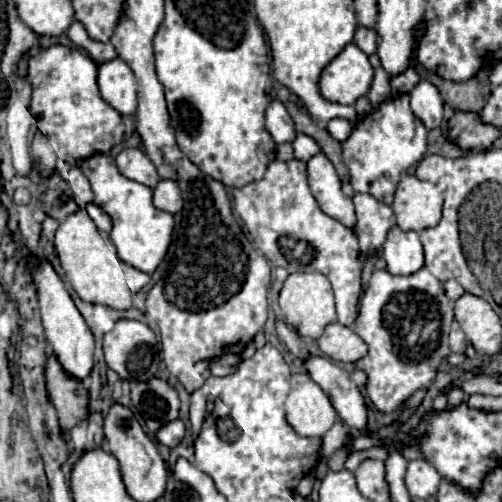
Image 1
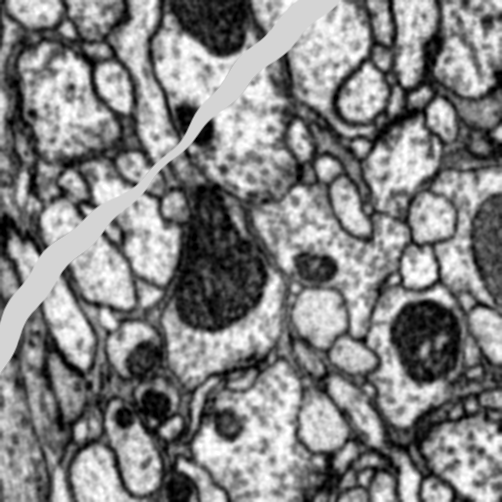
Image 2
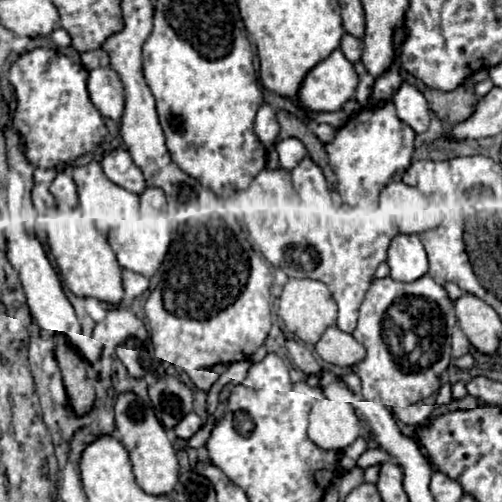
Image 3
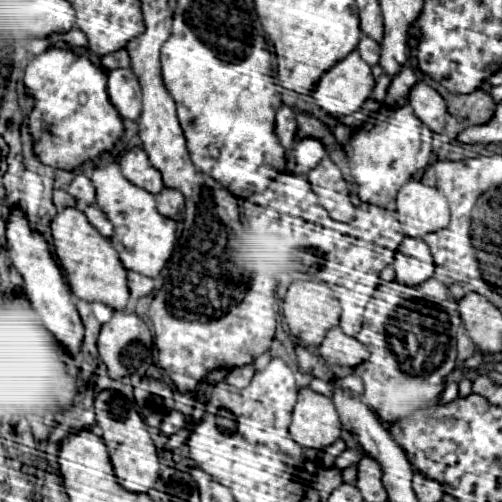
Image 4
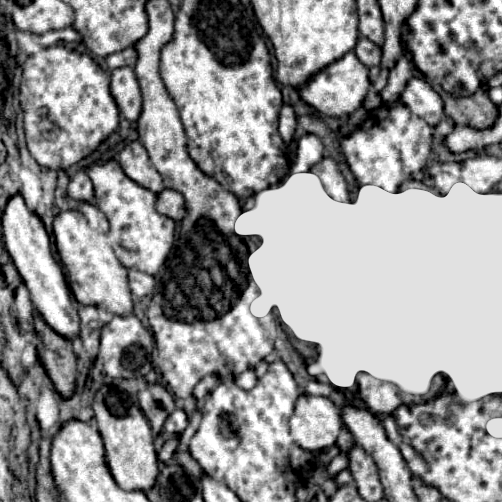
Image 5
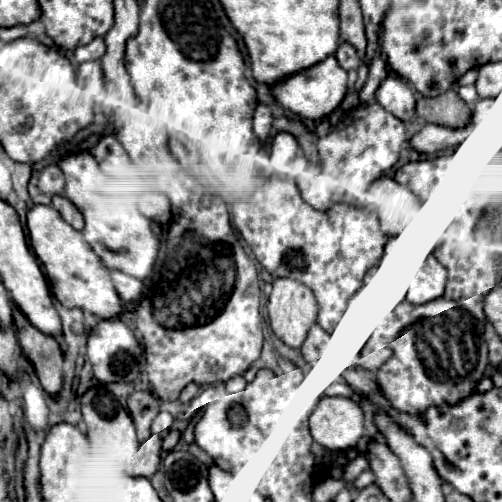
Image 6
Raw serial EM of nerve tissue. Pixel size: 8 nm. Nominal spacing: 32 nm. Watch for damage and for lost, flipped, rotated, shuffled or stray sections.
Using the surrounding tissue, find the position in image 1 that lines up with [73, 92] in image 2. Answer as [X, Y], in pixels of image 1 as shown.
[79, 94]

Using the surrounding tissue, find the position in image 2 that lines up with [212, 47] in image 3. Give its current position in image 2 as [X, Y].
[222, 43]

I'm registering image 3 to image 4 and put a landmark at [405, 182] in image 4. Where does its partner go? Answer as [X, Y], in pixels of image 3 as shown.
[387, 181]

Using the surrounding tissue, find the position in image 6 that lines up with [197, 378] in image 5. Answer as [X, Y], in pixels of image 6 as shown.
[184, 382]

